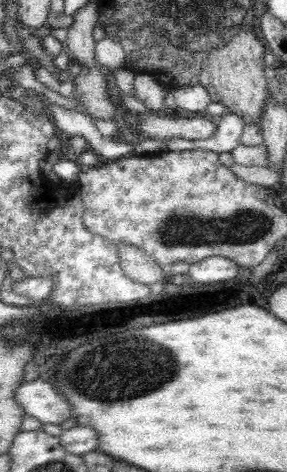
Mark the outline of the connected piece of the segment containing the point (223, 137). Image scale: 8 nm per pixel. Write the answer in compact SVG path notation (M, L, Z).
M226 111L220 117L215 119L217 131L207 137L207 139L170 139L166 141L169 151L184 151L198 149L205 151L215 151L225 153L231 151L238 145L241 145L241 136L244 130L245 122L240 115L233 111Z

